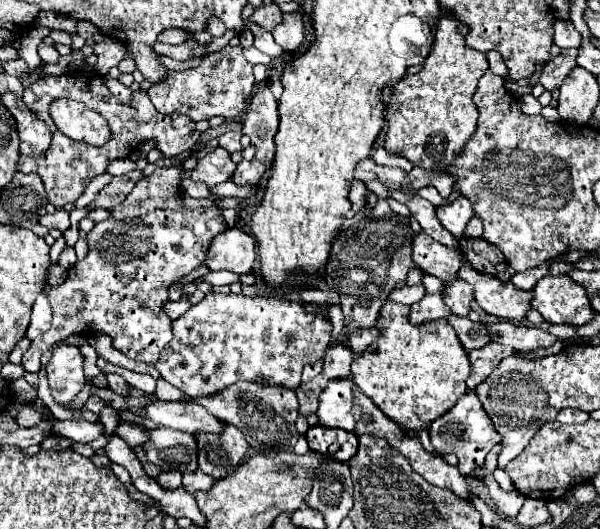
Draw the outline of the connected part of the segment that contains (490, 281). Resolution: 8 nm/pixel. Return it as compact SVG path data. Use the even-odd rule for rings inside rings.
M462 258L462 270L458 270L458 278L474 286L474 300L488 314L514 322L526 318L530 300L534 296L532 290L520 290L512 282L502 282L490 274L482 274L474 270L466 258Z

